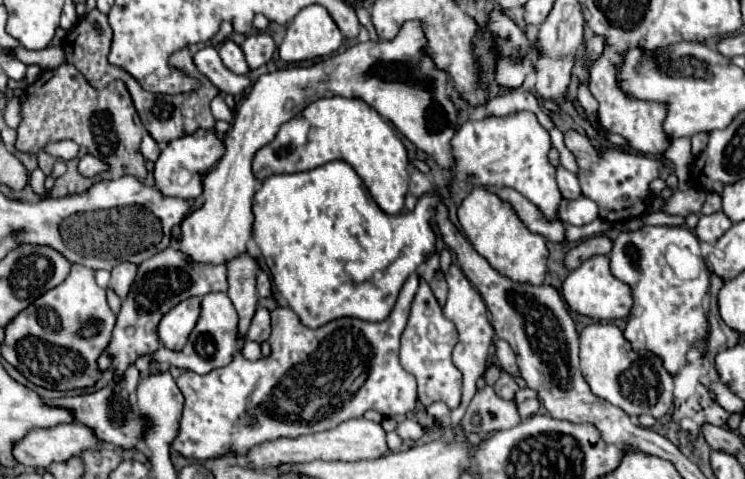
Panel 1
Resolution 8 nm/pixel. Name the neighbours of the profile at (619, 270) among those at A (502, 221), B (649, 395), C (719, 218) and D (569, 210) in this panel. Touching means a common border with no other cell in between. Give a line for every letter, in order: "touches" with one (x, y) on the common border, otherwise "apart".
A: apart
B: touches (648, 350)
C: touches (697, 237)
D: apart

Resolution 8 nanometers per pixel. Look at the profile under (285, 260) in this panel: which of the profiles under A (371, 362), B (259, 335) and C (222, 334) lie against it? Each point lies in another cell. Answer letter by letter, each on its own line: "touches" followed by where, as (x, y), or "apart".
A: touches (349, 316)
B: apart
C: apart

